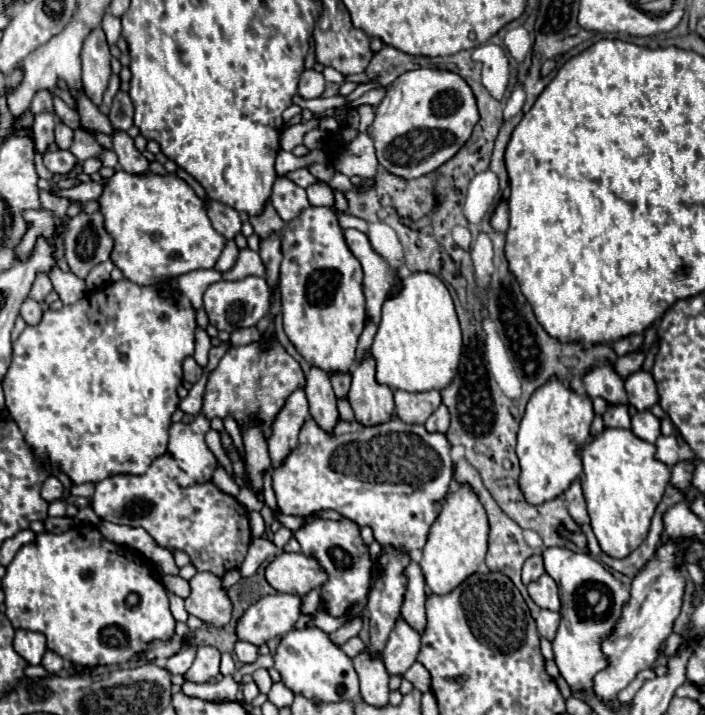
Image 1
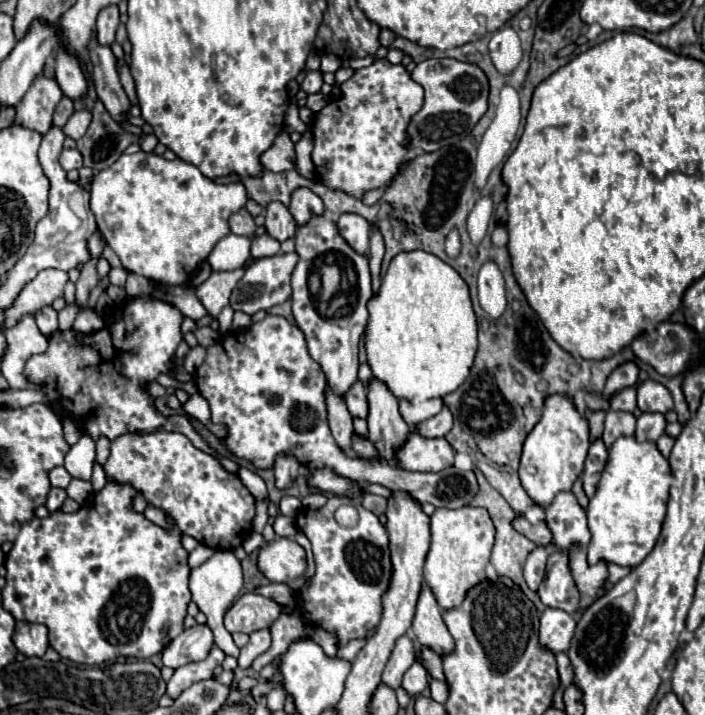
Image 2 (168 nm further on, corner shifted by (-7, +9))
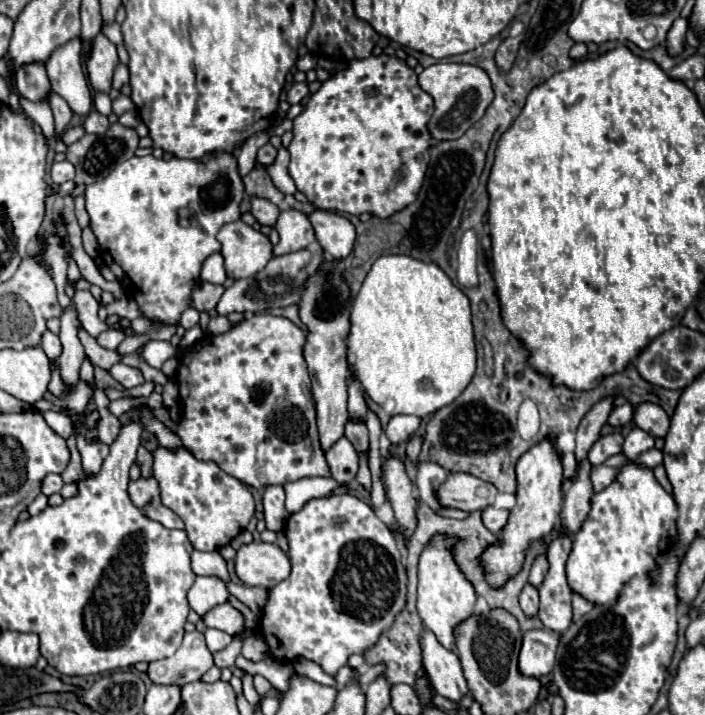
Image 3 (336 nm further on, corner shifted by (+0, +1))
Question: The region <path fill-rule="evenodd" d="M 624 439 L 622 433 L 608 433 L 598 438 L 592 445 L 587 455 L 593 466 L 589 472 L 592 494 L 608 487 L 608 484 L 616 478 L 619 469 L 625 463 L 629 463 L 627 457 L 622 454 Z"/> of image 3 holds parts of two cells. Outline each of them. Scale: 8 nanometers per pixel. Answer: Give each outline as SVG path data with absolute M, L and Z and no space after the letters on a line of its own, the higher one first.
M622 433L602 435L592 445L587 458L592 466L601 465L613 455L622 454L625 437Z
M619 454L606 459L601 465L591 467L589 482L592 482L592 494L599 493L608 487L625 463L629 463L629 460L625 455Z

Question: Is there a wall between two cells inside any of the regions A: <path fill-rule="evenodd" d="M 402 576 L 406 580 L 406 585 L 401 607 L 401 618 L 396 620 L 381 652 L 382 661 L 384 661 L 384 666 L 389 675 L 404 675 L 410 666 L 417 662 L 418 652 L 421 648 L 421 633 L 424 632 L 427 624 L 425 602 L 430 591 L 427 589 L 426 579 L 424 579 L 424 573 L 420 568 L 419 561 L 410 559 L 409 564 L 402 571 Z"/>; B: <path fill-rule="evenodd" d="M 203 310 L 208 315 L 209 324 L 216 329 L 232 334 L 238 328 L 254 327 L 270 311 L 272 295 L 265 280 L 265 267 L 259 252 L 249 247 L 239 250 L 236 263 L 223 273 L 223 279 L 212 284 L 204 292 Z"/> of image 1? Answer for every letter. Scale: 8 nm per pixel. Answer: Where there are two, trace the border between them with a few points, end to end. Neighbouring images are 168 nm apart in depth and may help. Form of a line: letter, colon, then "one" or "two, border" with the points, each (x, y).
A: two, border (401, 616), (410, 624), (420, 633)
B: two, border (264, 277), (248, 275), (235, 280), (223, 279)

